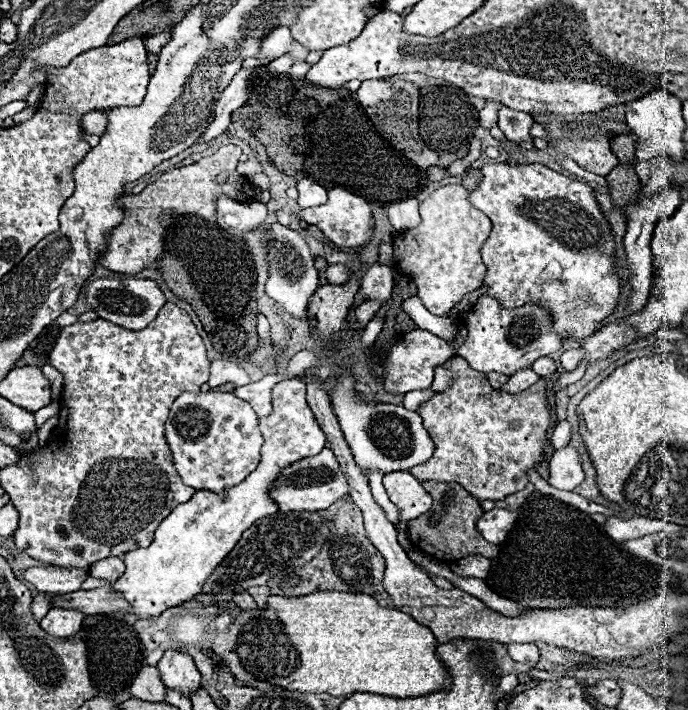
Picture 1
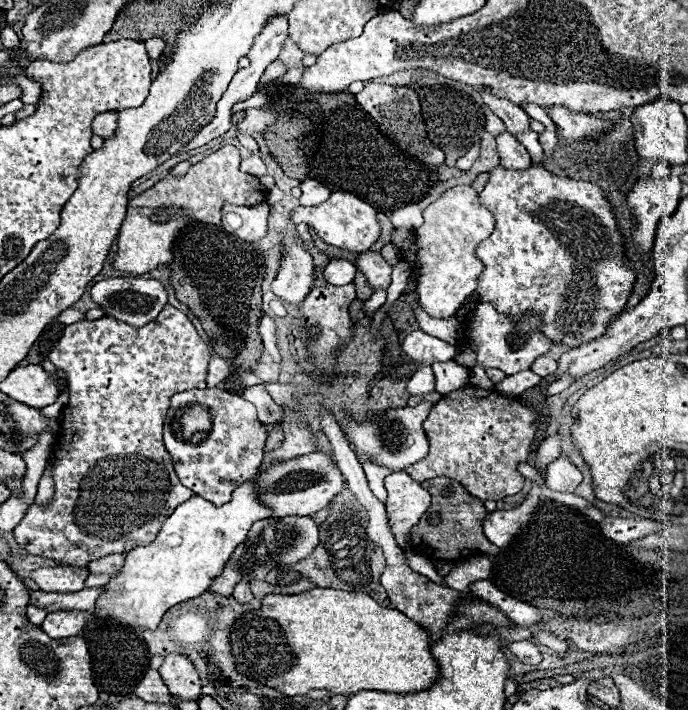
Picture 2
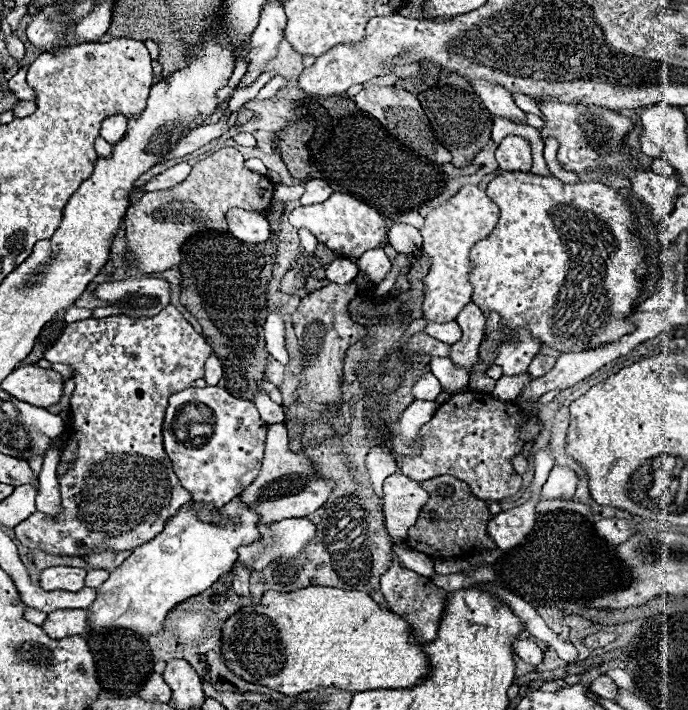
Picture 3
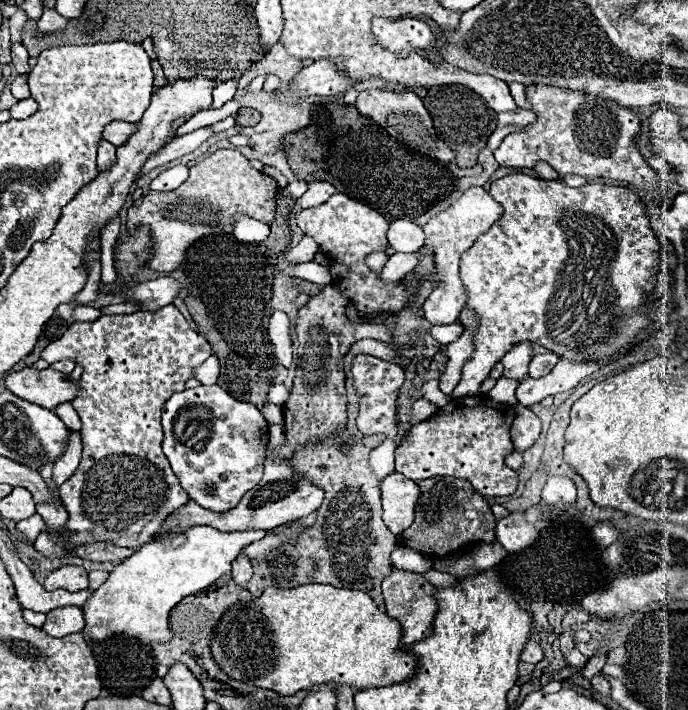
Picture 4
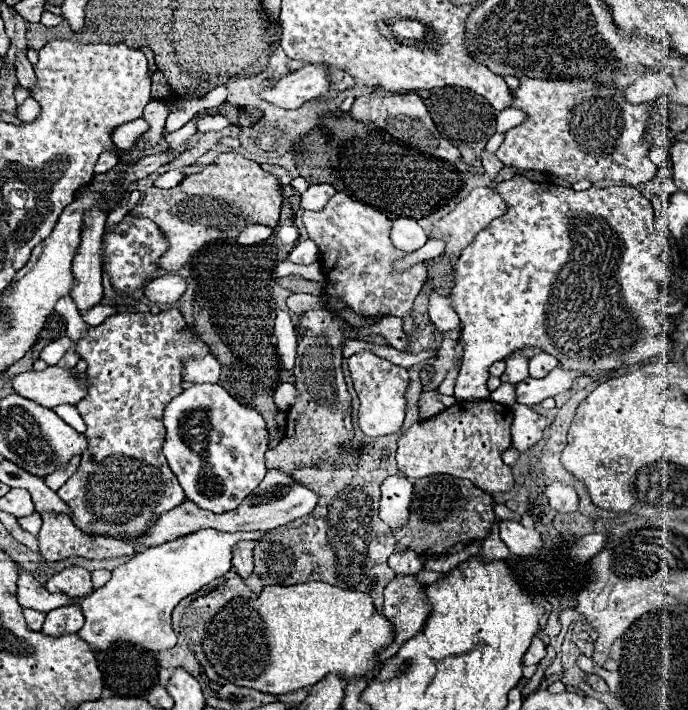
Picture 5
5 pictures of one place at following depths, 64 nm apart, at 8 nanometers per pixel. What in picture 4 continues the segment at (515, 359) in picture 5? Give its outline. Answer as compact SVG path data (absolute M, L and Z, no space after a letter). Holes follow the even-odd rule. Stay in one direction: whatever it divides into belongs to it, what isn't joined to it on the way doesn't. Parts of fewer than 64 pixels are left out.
M518 342L514 344L504 358L500 360L504 364L504 378L512 380L524 380L528 376L528 364L532 360L532 342Z

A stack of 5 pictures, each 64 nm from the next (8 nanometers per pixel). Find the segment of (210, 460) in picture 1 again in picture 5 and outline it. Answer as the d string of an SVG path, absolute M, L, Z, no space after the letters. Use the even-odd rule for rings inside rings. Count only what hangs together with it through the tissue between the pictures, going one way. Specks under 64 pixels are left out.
M194 384L192 388L178 394L164 410L164 456L172 472L178 476L186 498L198 504L200 508L208 508L210 512L228 512L236 508L248 492L252 492L266 474L264 452L268 450L268 430L264 418L250 406L242 406L236 402L222 386L218 384Z

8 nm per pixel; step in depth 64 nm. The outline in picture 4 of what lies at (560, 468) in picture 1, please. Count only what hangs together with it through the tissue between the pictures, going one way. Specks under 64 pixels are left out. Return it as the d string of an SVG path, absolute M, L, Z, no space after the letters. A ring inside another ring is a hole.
M550 476L542 488L542 500L548 504L574 504L576 486L566 476Z

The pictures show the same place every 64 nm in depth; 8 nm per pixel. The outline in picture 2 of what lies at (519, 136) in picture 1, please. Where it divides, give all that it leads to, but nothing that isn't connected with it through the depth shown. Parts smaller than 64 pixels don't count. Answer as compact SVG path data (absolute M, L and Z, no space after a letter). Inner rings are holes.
M484 92L482 98L484 98L484 104L486 104L488 108L492 108L492 112L502 118L506 132L510 132L512 136L518 136L518 134L528 132L530 116L528 116L524 110L516 108L516 106L510 104L508 100L500 100L500 98L492 96L490 92Z

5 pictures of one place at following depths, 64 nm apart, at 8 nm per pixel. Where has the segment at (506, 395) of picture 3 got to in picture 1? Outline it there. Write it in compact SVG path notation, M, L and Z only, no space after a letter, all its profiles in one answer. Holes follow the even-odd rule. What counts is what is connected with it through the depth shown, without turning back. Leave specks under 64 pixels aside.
M524 368L524 370L514 372L514 374L510 376L508 384L506 384L502 390L506 390L506 392L522 392L522 390L526 390L528 386L536 384L536 380L540 380L540 376L538 376L536 372L532 372L530 368Z

